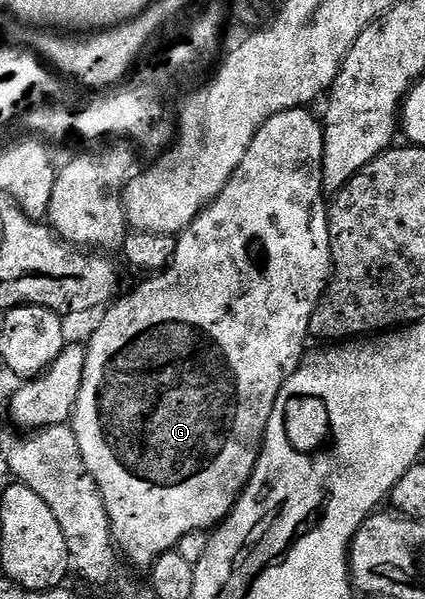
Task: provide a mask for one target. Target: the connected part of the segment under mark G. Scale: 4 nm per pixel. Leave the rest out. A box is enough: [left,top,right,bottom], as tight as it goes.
[73,108,331,567]

